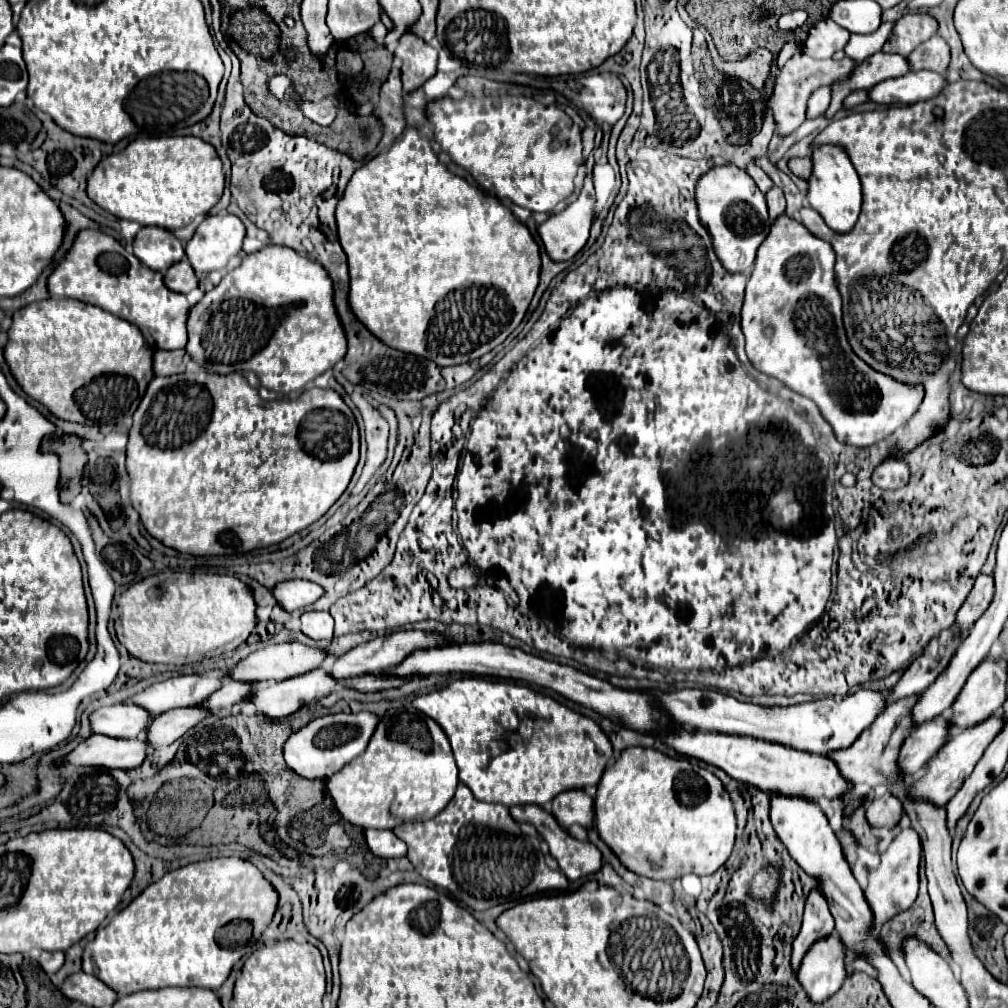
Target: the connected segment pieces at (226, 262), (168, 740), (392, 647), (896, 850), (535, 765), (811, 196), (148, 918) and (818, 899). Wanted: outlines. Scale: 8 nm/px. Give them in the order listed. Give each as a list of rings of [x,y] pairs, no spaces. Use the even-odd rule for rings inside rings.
[[[225,213],[225,215],[209,215],[195,229],[193,237],[187,241],[185,255],[187,255],[191,267],[193,267],[193,271],[195,271],[200,281],[204,279],[206,280],[206,284],[217,286],[225,274],[239,266],[241,258],[238,255],[243,239],[245,239],[245,227],[239,221],[239,217],[235,217],[231,213]],[[212,271],[215,271],[215,277],[207,277]]]
[[[195,707],[171,709],[169,713],[161,713],[149,721],[147,745],[149,747],[171,745],[173,741],[183,737],[183,733],[187,733],[191,727],[195,727],[207,715],[209,715],[209,711],[195,709]]]
[[[397,631],[397,633],[389,633],[385,637],[379,637],[363,647],[355,647],[351,651],[347,651],[345,655],[337,657],[333,667],[329,669],[329,675],[337,681],[345,681],[345,679],[353,679],[353,677],[361,677],[361,675],[369,675],[369,673],[379,673],[383,669],[389,669],[397,663],[401,663],[413,649],[429,649],[429,647],[437,647],[437,645],[447,645],[447,641],[439,635],[439,633],[427,633],[427,631]]]
[[[901,829],[899,835],[891,841],[891,845],[881,853],[881,861],[875,869],[869,873],[869,885],[865,889],[865,899],[869,901],[873,915],[875,915],[875,925],[883,925],[897,913],[909,909],[913,901],[917,899],[919,891],[919,863],[923,857],[921,849],[921,839],[915,833],[915,829]]]
[[[463,677],[451,681],[447,687],[439,691],[413,699],[413,707],[419,709],[421,713],[427,713],[431,719],[435,719],[441,725],[455,753],[455,761],[459,767],[459,781],[473,791],[475,799],[487,803],[501,803],[505,807],[527,805],[527,803],[545,805],[561,791],[585,789],[587,785],[597,785],[603,775],[603,769],[607,767],[613,755],[609,737],[593,719],[555,701],[551,695],[533,691],[525,685],[499,683],[499,681],[489,681],[485,677]],[[497,741],[501,749],[495,749],[493,755],[491,747],[497,745]]]
[[[823,145],[813,151],[813,171],[809,177],[807,201],[827,221],[827,225],[839,233],[849,231],[857,223],[861,211],[861,183],[842,147]]]
[[[219,857],[219,859],[207,859],[207,861],[197,861],[197,863],[189,863],[181,869],[175,869],[175,871],[169,871],[165,873],[157,883],[149,885],[143,893],[139,893],[125,909],[121,909],[111,921],[107,927],[99,929],[95,939],[91,943],[87,943],[85,947],[85,953],[83,953],[83,971],[85,973],[91,973],[95,975],[97,979],[101,979],[107,987],[111,987],[119,997],[121,995],[129,995],[133,991],[143,991],[143,989],[161,989],[161,987],[201,987],[201,989],[219,989],[223,985],[223,981],[229,977],[233,965],[243,957],[245,953],[245,947],[249,945],[249,941],[253,939],[253,933],[259,935],[259,931],[265,929],[265,925],[273,919],[273,913],[277,911],[277,893],[275,889],[269,885],[269,881],[261,875],[261,871],[245,861],[245,859],[239,859],[239,857]],[[231,921],[249,921],[251,923],[251,937],[237,937],[239,933],[239,927],[227,927],[225,933],[219,933],[227,923]]]
[[[815,881],[811,893],[805,899],[805,913],[803,913],[803,927],[793,943],[793,955],[791,955],[791,965],[797,971],[801,957],[807,953],[809,945],[813,941],[817,941],[819,937],[827,937],[831,935],[835,929],[833,925],[833,917],[827,905],[827,899],[821,891],[819,881]]]

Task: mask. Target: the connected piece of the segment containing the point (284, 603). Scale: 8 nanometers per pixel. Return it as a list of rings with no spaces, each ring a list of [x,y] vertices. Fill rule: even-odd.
[[[289,579],[289,581],[277,583],[271,589],[271,593],[273,593],[277,605],[281,605],[285,611],[295,611],[295,609],[315,603],[323,595],[323,589],[313,581]]]

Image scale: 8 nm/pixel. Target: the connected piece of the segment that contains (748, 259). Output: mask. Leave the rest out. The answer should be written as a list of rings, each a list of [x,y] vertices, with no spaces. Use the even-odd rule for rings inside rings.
[[[723,165],[709,169],[699,181],[697,181],[697,217],[701,225],[711,235],[711,243],[715,249],[715,255],[719,257],[721,265],[729,273],[743,273],[749,271],[755,253],[761,245],[761,241],[769,233],[769,215],[767,215],[767,203],[765,195],[753,185],[753,179],[747,175],[745,169],[739,169],[735,165]]]

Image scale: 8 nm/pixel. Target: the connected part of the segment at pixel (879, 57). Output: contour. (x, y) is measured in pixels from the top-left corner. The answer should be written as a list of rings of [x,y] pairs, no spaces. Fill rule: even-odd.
[[[891,53],[871,55],[867,61],[857,65],[857,69],[849,77],[837,79],[831,85],[831,105],[827,109],[827,115],[833,117],[843,107],[843,101],[849,93],[859,91],[859,89],[871,89],[879,81],[901,77],[905,73],[909,73],[909,63],[905,57],[891,55]]]

